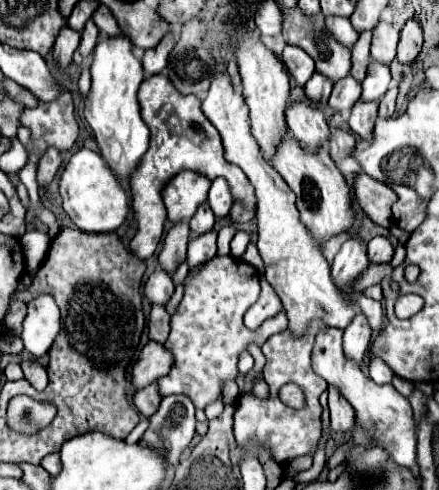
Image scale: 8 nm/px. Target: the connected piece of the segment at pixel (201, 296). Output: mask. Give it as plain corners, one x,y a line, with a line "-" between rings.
231,255
213,257
191,281
185,285
185,295
171,317
171,333
165,347
173,353
175,361
171,371
161,377
161,395
185,393
197,409
213,403
225,379
237,377
237,357
249,343
261,345
265,341
261,329
249,331
243,325
243,313
259,299
259,273
253,265

